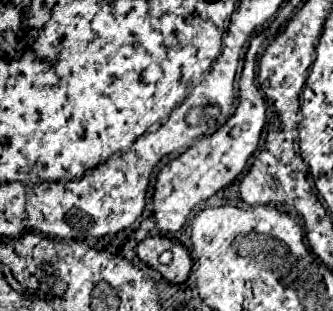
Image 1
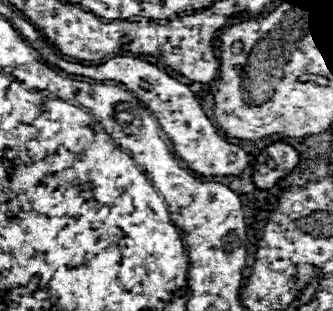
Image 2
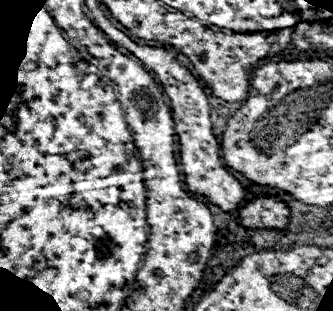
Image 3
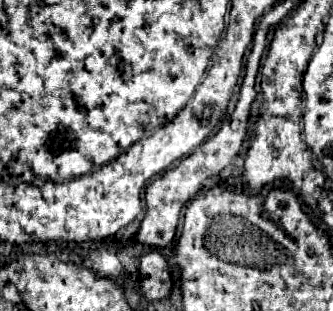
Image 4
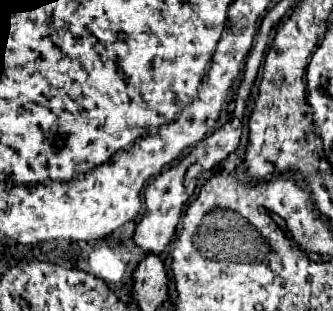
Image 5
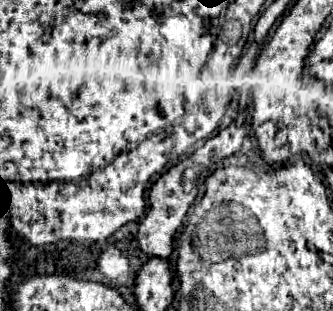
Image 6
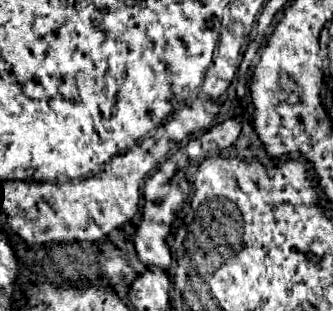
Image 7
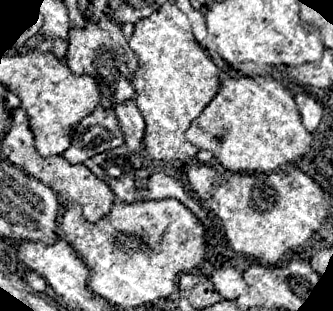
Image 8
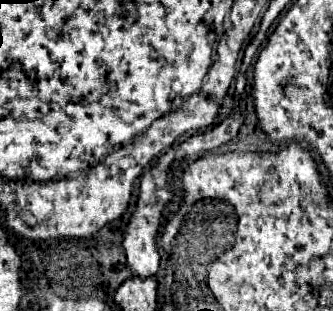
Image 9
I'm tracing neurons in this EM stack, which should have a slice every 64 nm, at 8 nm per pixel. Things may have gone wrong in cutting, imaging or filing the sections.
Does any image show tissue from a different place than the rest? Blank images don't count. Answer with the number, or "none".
8

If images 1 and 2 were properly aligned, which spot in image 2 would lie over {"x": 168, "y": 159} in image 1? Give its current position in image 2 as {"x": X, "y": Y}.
{"x": 170, "y": 154}

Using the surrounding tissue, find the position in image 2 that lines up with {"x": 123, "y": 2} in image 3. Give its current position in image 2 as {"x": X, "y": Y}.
{"x": 63, "y": 33}

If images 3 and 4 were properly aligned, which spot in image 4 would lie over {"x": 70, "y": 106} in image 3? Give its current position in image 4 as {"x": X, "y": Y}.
{"x": 167, "y": 47}

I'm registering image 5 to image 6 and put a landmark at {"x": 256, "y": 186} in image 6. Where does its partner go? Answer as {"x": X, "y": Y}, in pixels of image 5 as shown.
{"x": 246, "y": 188}

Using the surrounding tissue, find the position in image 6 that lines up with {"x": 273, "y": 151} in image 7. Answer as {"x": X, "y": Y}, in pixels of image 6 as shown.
{"x": 277, "y": 145}

